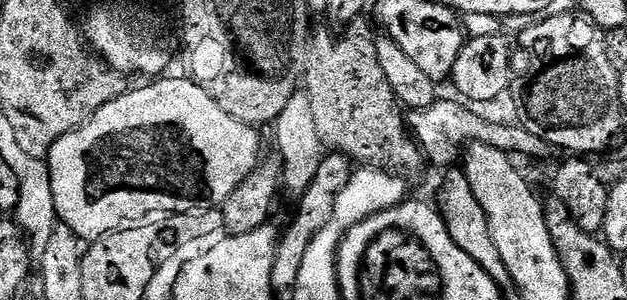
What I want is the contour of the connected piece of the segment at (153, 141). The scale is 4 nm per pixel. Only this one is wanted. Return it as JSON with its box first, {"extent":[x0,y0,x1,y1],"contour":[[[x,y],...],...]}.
{"extent":[48,78,263,241],"contour":[[[159,78],[157,81],[150,81],[147,87],[142,87],[139,91],[127,90],[125,95],[119,99],[114,99],[108,105],[104,105],[91,117],[84,127],[79,127],[77,131],[68,133],[56,141],[56,145],[50,150],[48,162],[50,165],[50,176],[52,177],[52,197],[56,201],[58,218],[61,222],[72,229],[83,241],[97,241],[106,238],[107,235],[115,235],[118,231],[125,231],[131,227],[141,227],[149,224],[153,217],[162,217],[175,214],[193,214],[206,212],[206,179],[216,185],[228,185],[228,197],[232,197],[235,190],[255,171],[263,154],[262,143],[258,140],[258,135],[253,126],[248,123],[236,121],[200,85],[194,82],[193,78],[186,79],[166,79]]]}

